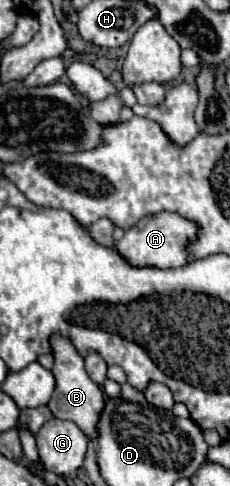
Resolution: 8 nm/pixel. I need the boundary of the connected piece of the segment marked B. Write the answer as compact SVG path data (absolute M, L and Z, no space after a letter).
M53 336L51 338L51 348L53 348L53 356L55 356L55 364L53 364L53 374L57 380L55 392L49 400L49 410L53 412L55 418L59 420L71 420L75 422L89 440L97 442L99 438L99 418L101 412L105 408L105 400L103 400L103 390L99 386L95 386L95 382L91 382L91 378L85 372L83 366L83 358L75 352L75 348L71 346L71 342L63 336Z

